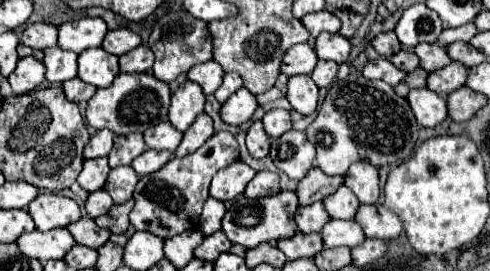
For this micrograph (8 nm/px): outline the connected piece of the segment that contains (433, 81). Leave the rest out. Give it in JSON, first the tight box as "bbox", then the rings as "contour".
{"bbox":[427,61,469,97],"contour":[[[453,61],[451,65],[429,73],[427,77],[427,87],[443,97],[447,97],[449,93],[453,93],[455,89],[465,85],[465,77],[467,77],[469,69],[457,61]]]}

